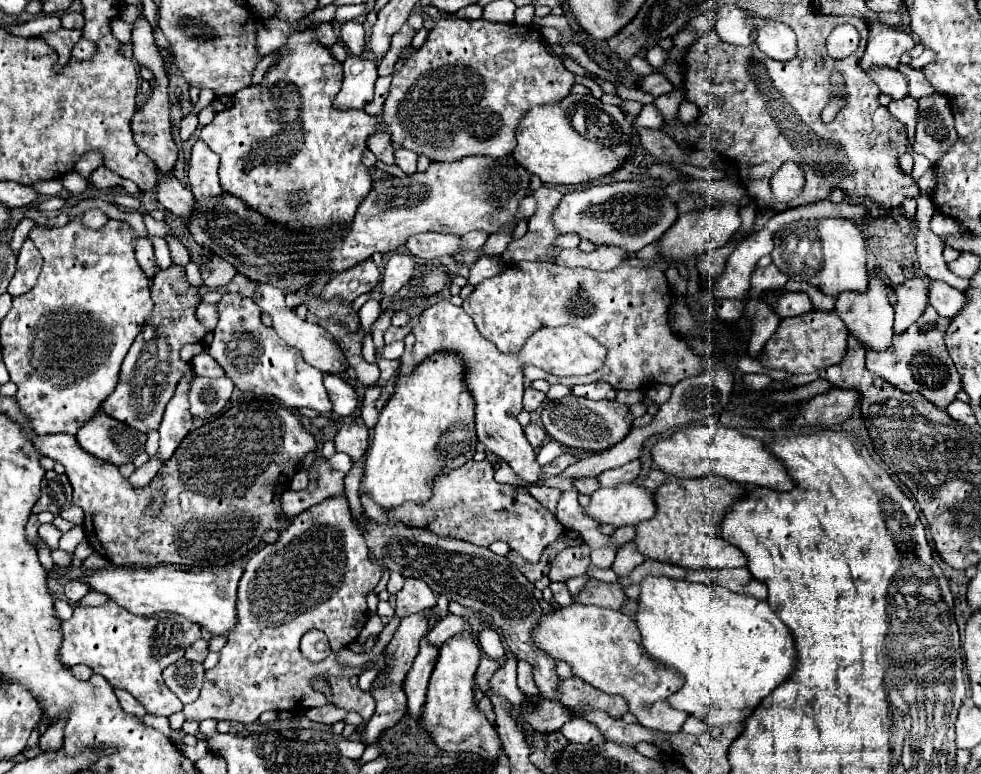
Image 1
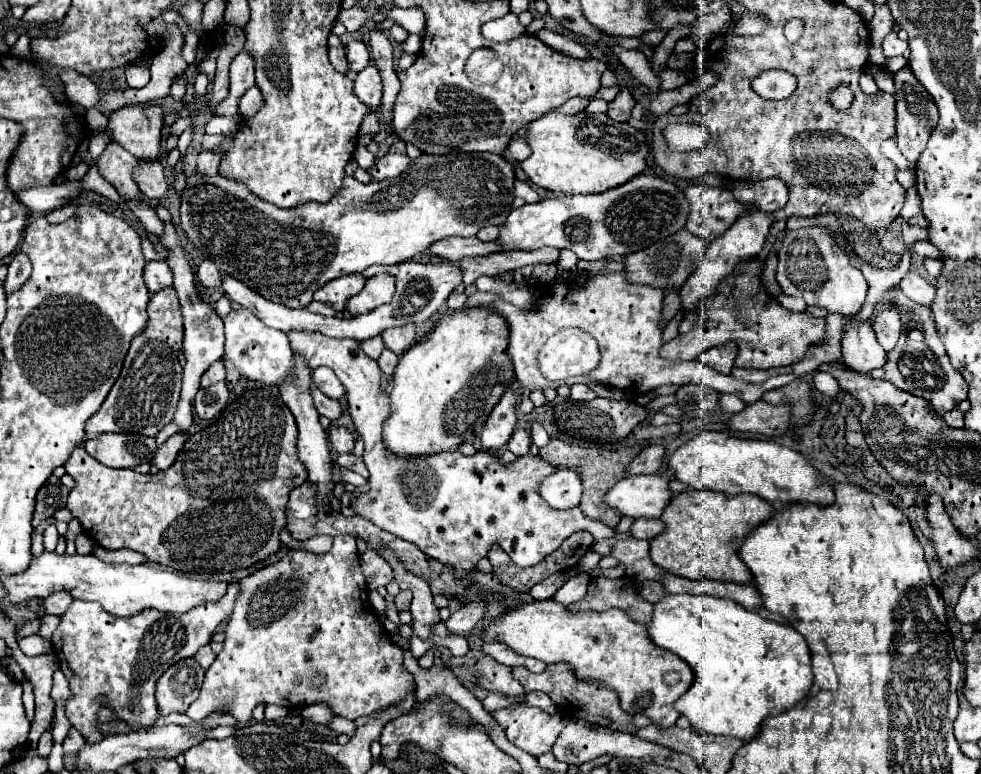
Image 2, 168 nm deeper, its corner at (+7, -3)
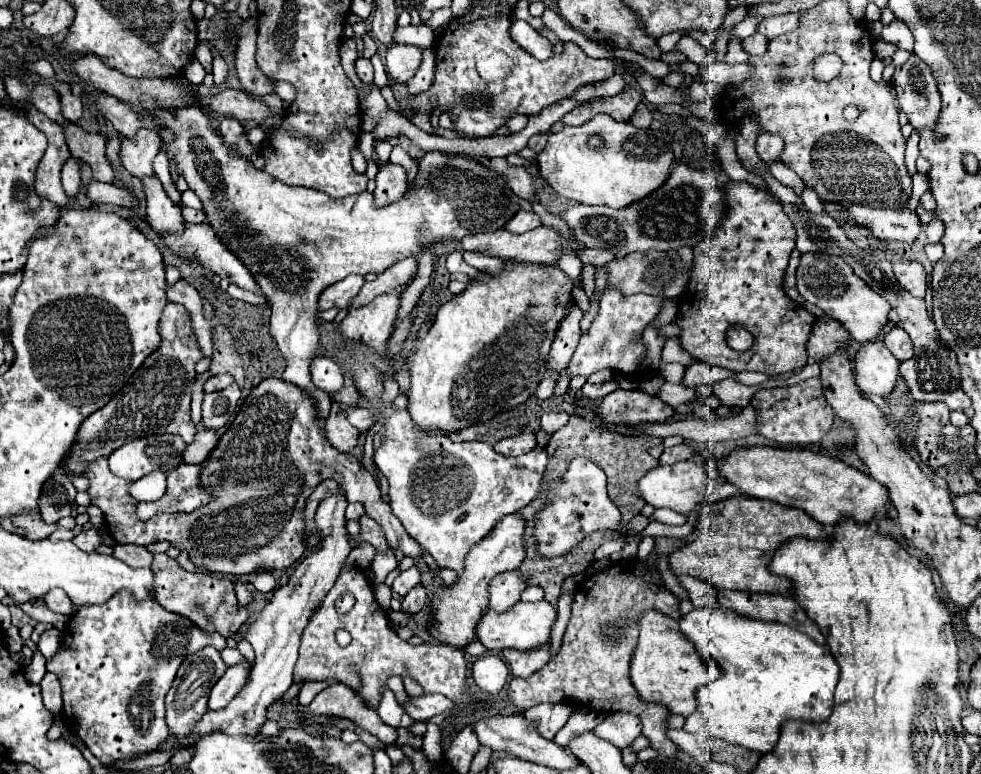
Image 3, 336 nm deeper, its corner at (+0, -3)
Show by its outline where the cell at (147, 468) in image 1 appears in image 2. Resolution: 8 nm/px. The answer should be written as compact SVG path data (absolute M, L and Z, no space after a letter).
M173 435L165 441L165 445L161 445L153 457L153 465L163 471L167 467L171 467L171 461L175 461L175 455L179 453L179 447L183 447L187 435Z

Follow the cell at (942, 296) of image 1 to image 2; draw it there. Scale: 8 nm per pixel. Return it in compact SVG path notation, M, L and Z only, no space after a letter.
M909 271L909 273L901 279L899 287L901 287L901 291L903 291L911 301L915 301L915 303L919 303L919 305L931 307L933 301L935 301L935 285L929 283L927 279L923 279L921 275L913 273L913 271Z

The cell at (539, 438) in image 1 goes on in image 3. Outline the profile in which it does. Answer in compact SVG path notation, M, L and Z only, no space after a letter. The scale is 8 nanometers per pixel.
M520 433L520 435L498 441L494 445L494 451L508 455L508 457L520 457L524 453L530 453L534 447L536 447L536 435L534 433Z

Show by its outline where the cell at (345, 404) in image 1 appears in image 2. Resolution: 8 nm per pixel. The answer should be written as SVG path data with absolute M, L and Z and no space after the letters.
M317 367L311 373L311 379L315 383L315 387L319 387L327 397L339 401L345 397L345 387L339 383L339 379L335 377L335 373L329 367Z

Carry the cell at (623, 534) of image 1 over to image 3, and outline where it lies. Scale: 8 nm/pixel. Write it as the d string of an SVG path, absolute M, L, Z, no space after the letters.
M656 509L654 519L660 521L660 523L666 523L666 525L684 525L688 521L686 515L676 513L676 511L670 511L670 509Z

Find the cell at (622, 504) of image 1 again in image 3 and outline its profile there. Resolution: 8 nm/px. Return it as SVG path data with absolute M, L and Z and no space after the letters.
M710 457L708 461L706 459L704 461L680 461L674 465L660 465L660 467L648 471L644 479L640 479L638 495L642 495L642 499L646 499L646 503L652 507L668 507L668 509L688 515L716 487L726 483L726 479L722 475L716 477L716 471L718 471L718 467L716 467L714 457Z

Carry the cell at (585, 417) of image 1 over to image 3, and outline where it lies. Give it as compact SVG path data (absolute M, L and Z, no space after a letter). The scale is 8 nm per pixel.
M638 389L612 391L600 401L596 411L606 423L614 423L614 425L634 425L646 421L654 423L654 421L666 421L674 415L674 409L666 405L660 397L648 395Z

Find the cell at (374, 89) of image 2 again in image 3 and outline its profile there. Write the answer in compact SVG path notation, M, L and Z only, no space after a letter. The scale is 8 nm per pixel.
M392 45L386 55L388 75L398 83L408 83L422 63L422 51L418 45Z

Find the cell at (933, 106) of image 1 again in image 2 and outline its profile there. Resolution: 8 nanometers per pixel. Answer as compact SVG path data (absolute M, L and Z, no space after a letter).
M909 67L895 73L895 87L897 87L897 97L895 97L897 99L897 147L911 163L917 163L919 155L927 147L931 131L937 125L939 111L935 101L927 93L927 89L915 79Z

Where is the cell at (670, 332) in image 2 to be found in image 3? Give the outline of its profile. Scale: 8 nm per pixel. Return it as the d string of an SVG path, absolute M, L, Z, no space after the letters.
M661 362L658 371L660 375L664 377L665 381L678 384L681 383L683 379L685 367L677 362L671 364L664 364Z

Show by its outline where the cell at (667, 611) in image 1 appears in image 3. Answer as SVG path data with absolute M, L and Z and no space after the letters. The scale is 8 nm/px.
M696 607L692 613L680 619L680 629L704 657L712 657L724 671L720 679L700 687L698 691L698 711L704 717L706 729L712 737L764 755L776 747L780 727L786 721L822 723L832 715L834 687L838 683L840 667L834 661L830 649L812 641L806 633L800 633L792 627L782 627L780 623L736 615L724 607Z

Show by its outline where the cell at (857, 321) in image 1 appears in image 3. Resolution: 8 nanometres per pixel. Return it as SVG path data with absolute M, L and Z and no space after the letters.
M862 343L856 353L856 383L864 393L888 399L900 379L900 361L884 343Z

